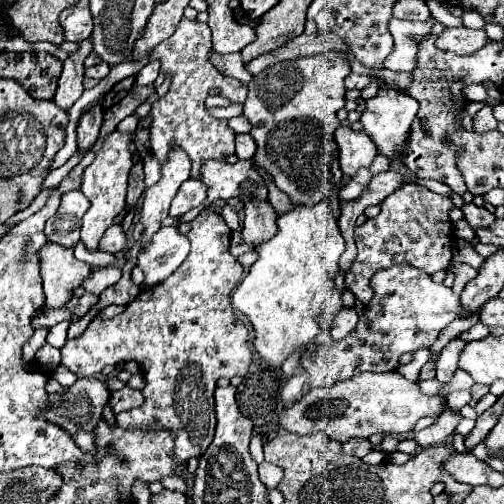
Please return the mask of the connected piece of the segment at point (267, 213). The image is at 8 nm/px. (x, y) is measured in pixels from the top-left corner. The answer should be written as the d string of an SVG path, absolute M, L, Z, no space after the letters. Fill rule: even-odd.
M267 201L245 203L245 227L241 239L249 247L257 247L269 241L277 233L277 215Z

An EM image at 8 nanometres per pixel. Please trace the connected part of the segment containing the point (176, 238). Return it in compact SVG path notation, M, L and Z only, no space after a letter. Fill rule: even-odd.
M161 227L149 247L139 253L139 267L145 273L143 285L165 281L187 257L189 239L177 227Z

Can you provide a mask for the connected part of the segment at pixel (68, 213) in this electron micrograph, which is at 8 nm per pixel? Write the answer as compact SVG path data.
M73 189L61 197L61 205L57 213L45 223L45 235L51 243L59 243L63 247L75 247L79 241L81 219L89 209L89 199Z

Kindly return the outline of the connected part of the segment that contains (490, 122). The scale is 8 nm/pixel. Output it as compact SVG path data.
M485 105L475 117L473 117L473 123L475 123L475 131L477 133L485 133L485 131L491 131L497 127L497 119L493 117L493 107L491 105Z

